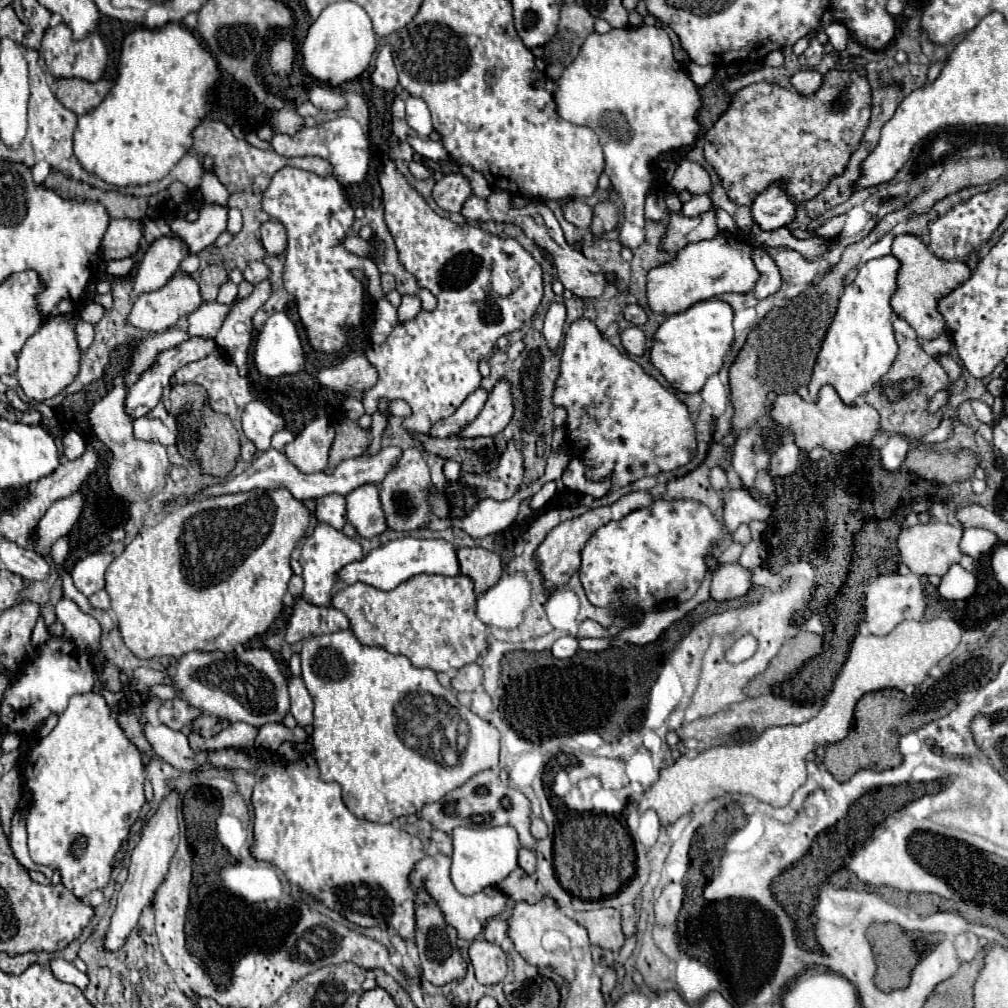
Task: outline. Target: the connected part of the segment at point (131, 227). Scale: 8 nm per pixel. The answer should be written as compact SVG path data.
M111 219L101 243L103 259L123 259L137 251L141 241L141 221Z

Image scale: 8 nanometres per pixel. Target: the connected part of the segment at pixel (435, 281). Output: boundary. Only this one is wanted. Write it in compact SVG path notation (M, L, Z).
M385 161L379 169L379 183L385 193L385 223L397 243L399 259L403 267L417 277L419 287L425 287L437 295L437 309L419 311L413 321L399 323L385 343L371 345L367 359L377 369L379 379L373 387L361 393L361 403L367 413L373 413L381 399L403 399L411 407L411 415L403 417L403 427L427 433L437 421L451 417L457 407L481 385L479 361L491 361L497 339L521 329L521 325L533 317L543 299L543 269L537 259L515 239L501 239L479 227L455 225L453 221L439 217L423 201L423 197L409 187L403 175L395 169L393 161Z

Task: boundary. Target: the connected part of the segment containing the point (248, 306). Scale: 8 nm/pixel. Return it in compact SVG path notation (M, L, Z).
M261 281L249 297L243 297L243 299L237 297L231 303L231 311L229 311L227 319L223 321L219 333L215 335L217 345L227 349L233 363L239 367L241 375L247 373L245 361L247 361L247 349L249 349L249 343L251 343L253 315L269 299L269 293L271 293L271 283Z

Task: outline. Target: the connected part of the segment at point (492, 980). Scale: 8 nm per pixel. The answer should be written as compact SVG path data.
M485 939L473 941L469 947L469 959L481 985L495 985L505 979L507 955L499 945L487 943Z

